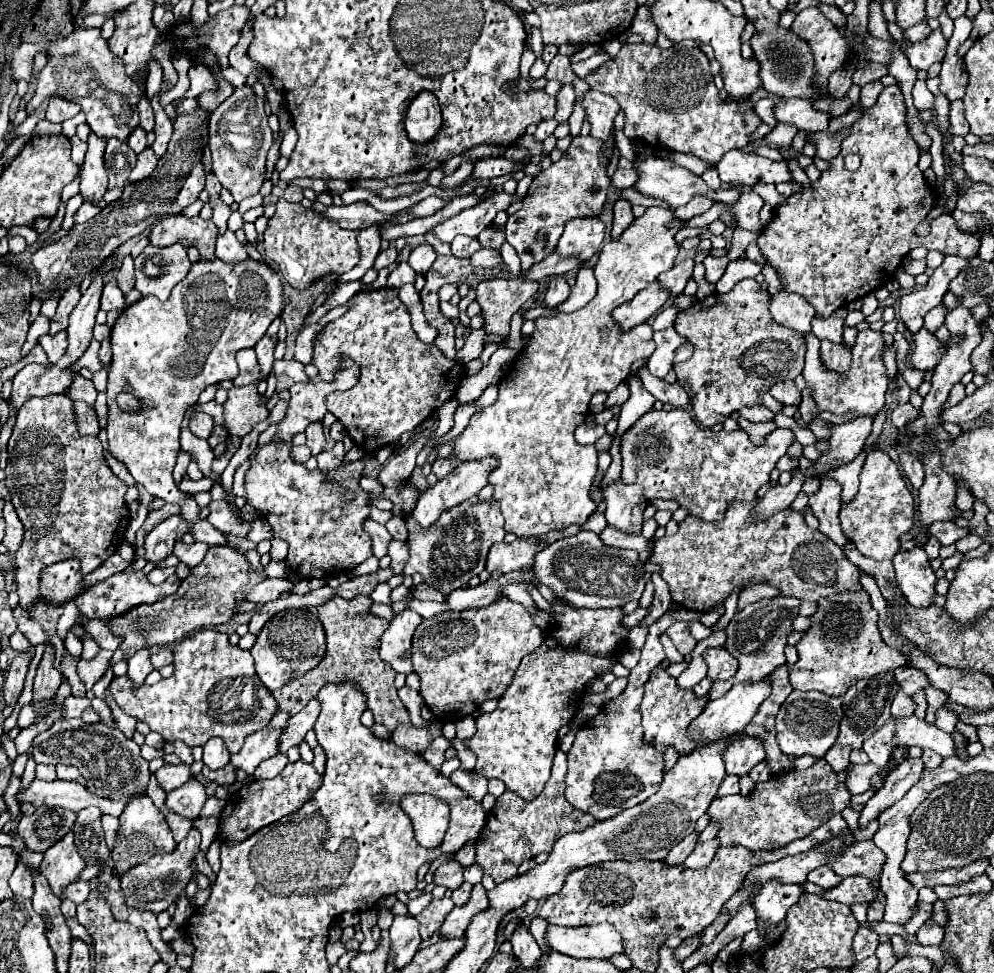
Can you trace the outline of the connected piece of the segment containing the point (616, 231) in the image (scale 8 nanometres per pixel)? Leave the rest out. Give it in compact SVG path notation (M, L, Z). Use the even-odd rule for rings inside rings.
M617 200L613 212L615 212L615 218L613 218L611 236L613 236L613 238L619 238L619 234L623 234L623 232L631 226L631 222L635 220L635 216L633 216L631 204L629 204L627 200Z

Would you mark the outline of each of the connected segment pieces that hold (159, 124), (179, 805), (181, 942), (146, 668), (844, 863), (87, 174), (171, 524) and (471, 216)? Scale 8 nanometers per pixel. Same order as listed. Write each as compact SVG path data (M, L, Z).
M155 96L155 98L151 100L151 106L153 106L153 110L155 110L155 134L157 134L157 140L155 140L155 144L153 144L151 148L155 150L157 158L161 158L161 156L165 154L165 150L167 150L169 140L171 140L173 124L171 124L169 116L165 114L165 110L161 108L159 96Z
M189 780L179 790L171 790L165 798L165 806L185 818L199 818L201 806L207 800L205 788L197 780Z
M177 938L177 940L169 942L169 946L171 946L171 952L175 952L175 954L189 954L189 956L193 954L193 946L187 938Z
M145 646L145 648L141 648L139 652L135 652L129 658L129 672L127 672L127 676L133 680L133 686L141 686L149 672L153 672L151 650Z
M873 840L869 842L855 842L855 846L849 846L843 856L831 858L829 866L841 876L865 876L879 880L883 866L885 866L885 854L875 846Z
M95 134L89 136L89 150L83 162L81 170L81 196L89 202L103 200L107 192L107 172L103 164L103 152L105 152L105 140L95 138Z
M171 516L163 520L159 526L155 526L145 540L145 556L151 562L161 562L167 556L171 556L173 546L179 538L183 538L189 532L187 520L179 516Z
M495 192L489 200L479 202L473 208L467 208L463 212L459 212L457 216L445 220L443 224L439 224L437 228L433 228L435 236L443 242L451 242L457 234L465 234L471 238L477 238L479 232L487 226L493 224L497 212L507 210L511 204L521 202L523 198L515 196L515 194L507 194L507 192Z

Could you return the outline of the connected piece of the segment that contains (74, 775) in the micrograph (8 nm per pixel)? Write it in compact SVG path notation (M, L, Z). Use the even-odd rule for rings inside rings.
M63 764L57 766L57 778L63 778L63 780L75 780L75 782L83 784L83 776L81 776L75 768L71 768L71 766L63 766Z

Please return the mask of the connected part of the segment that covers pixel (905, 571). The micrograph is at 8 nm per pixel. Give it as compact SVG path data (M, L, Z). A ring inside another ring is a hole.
M913 548L907 552L897 552L893 564L895 564L899 588L903 590L909 604L915 608L933 606L937 576L931 570L925 550Z

